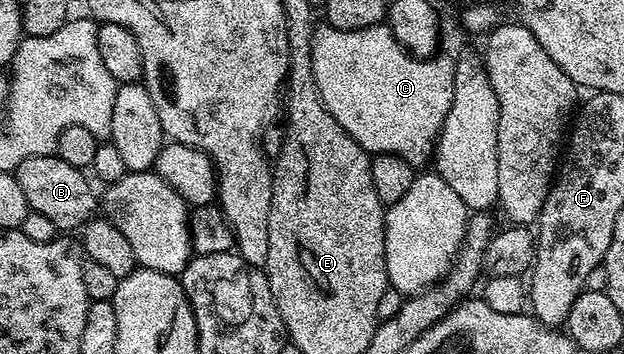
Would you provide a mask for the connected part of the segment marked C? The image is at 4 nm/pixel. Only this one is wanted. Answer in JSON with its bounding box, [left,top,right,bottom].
[311,25,455,165]

